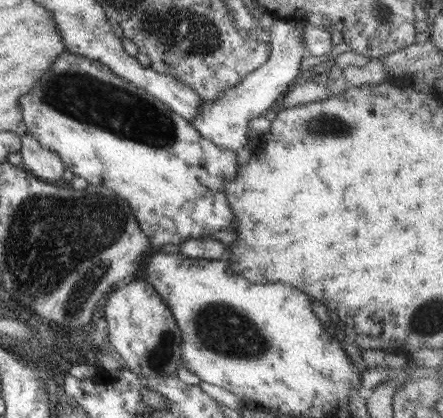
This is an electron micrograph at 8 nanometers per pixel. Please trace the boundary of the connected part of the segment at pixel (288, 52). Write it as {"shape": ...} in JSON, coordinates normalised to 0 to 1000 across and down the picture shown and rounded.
{"shape":[[[619,41],[609,69],[603,72],[612,108],[605,148],[555,182],[542,201],[510,215],[492,239],[456,239],[447,278],[429,287],[456,328],[515,359],[535,361],[551,349],[562,349],[560,292],[580,278],[603,275],[614,249],[641,230],[684,163],[682,141],[693,124],[682,98],[682,67],[693,55]]]}

